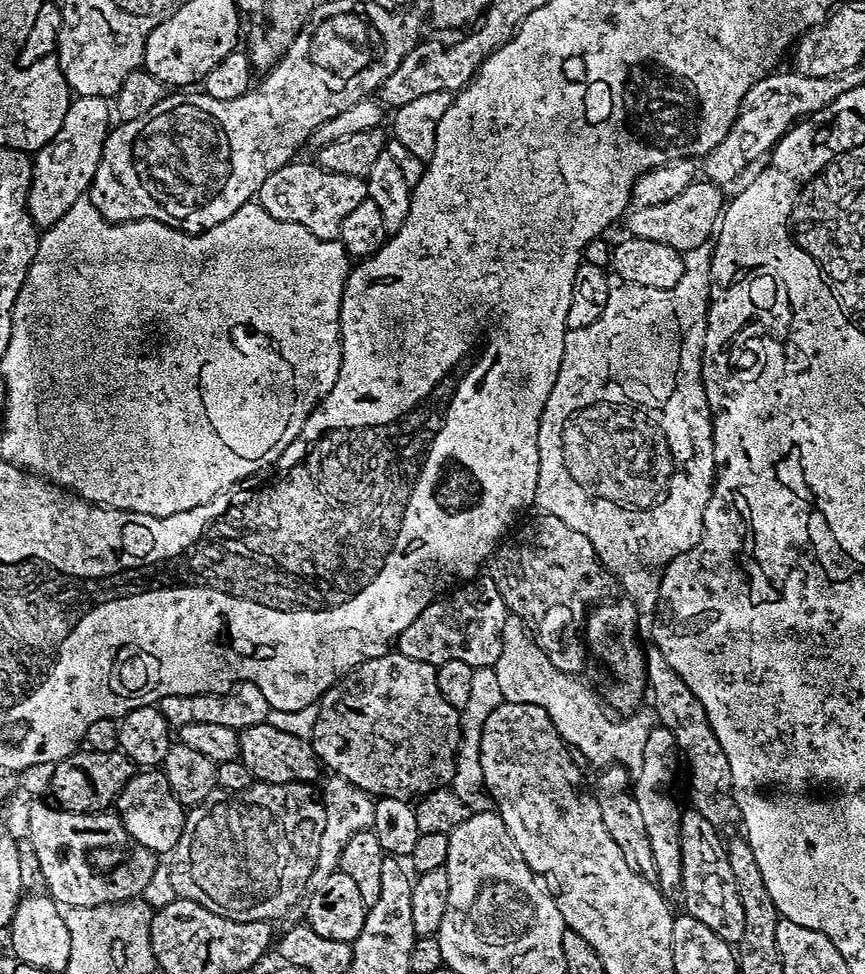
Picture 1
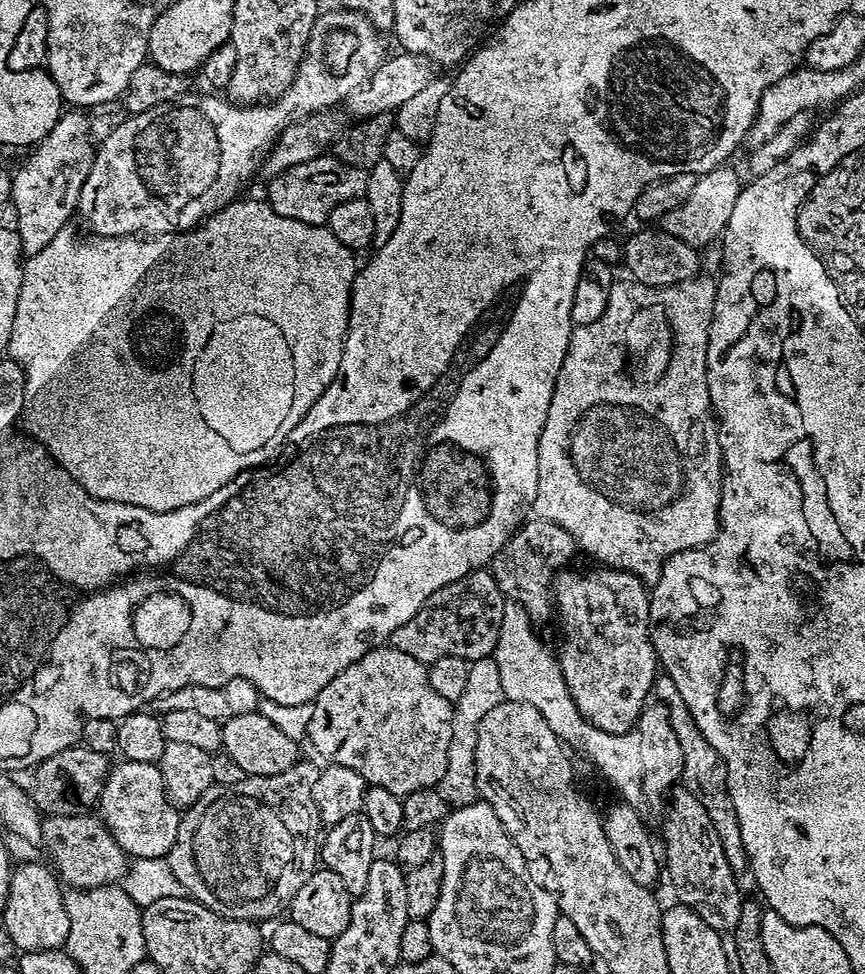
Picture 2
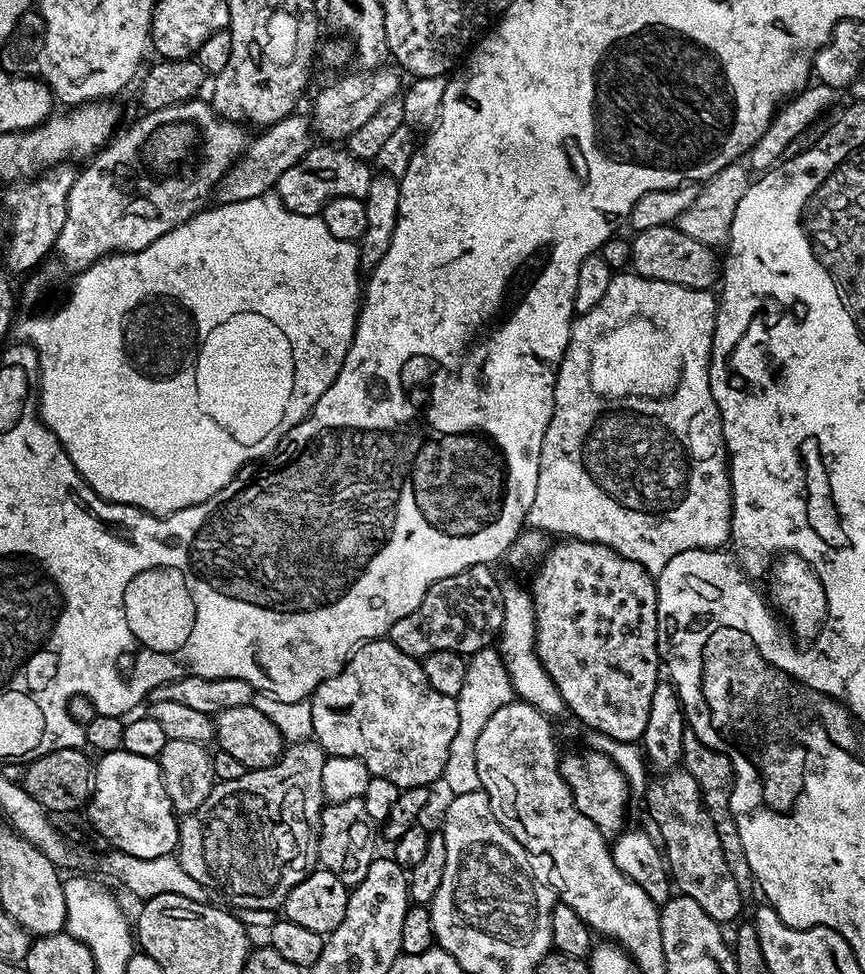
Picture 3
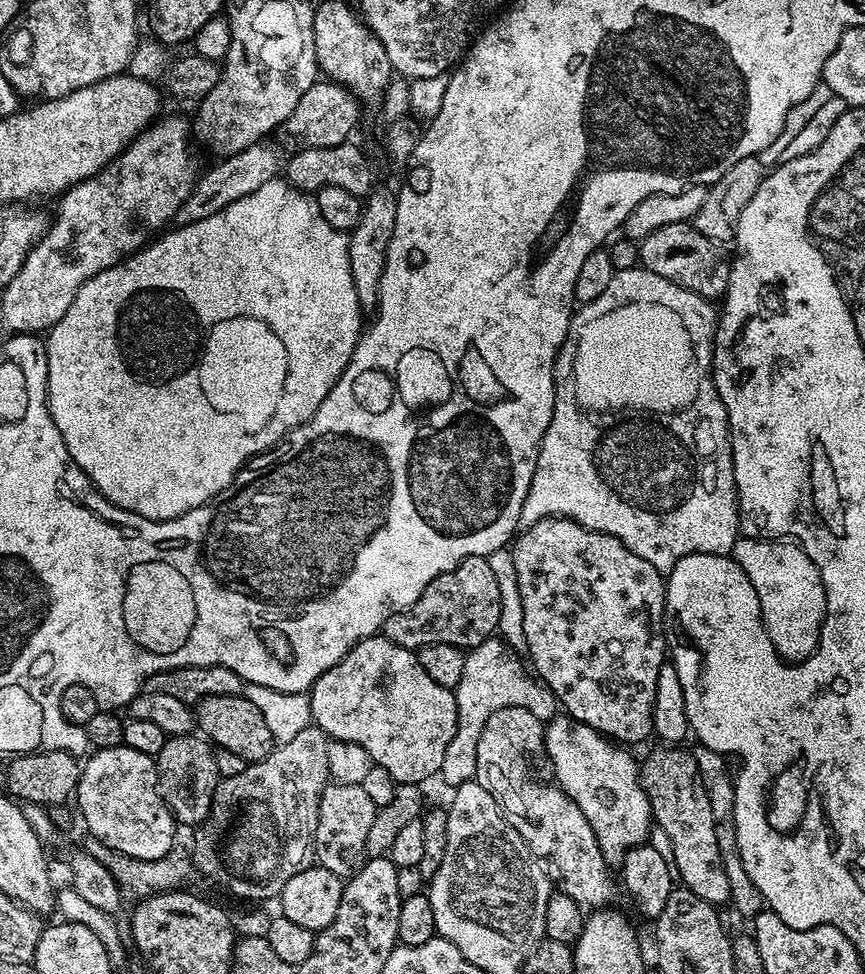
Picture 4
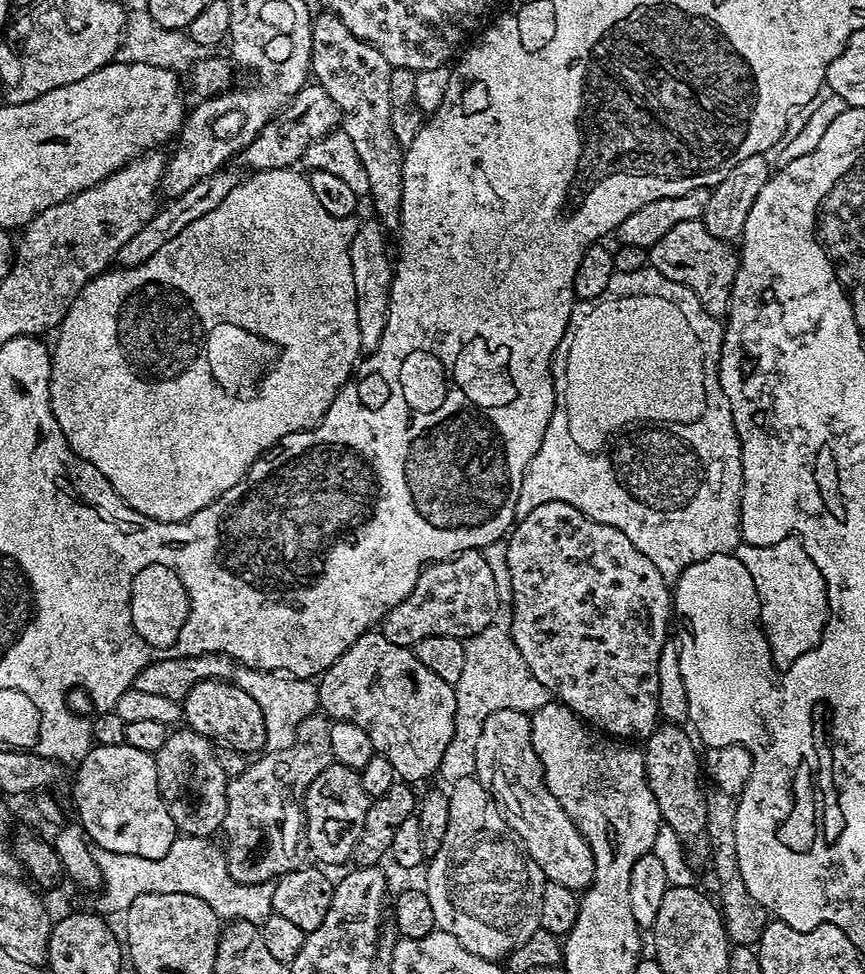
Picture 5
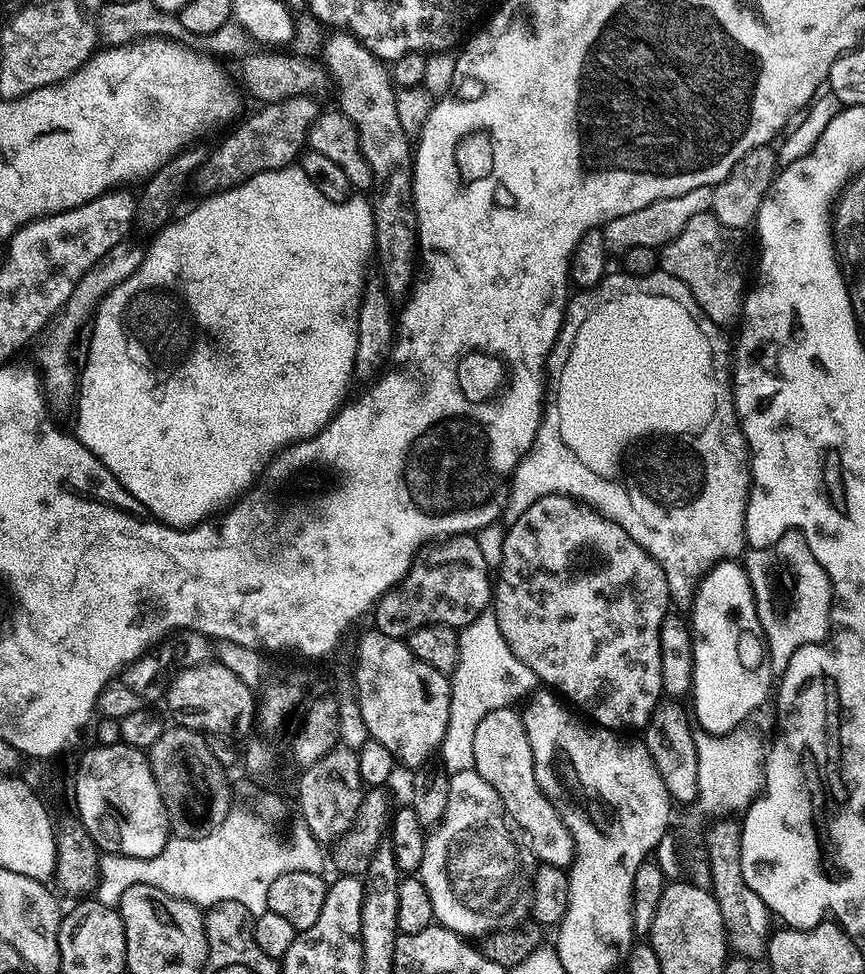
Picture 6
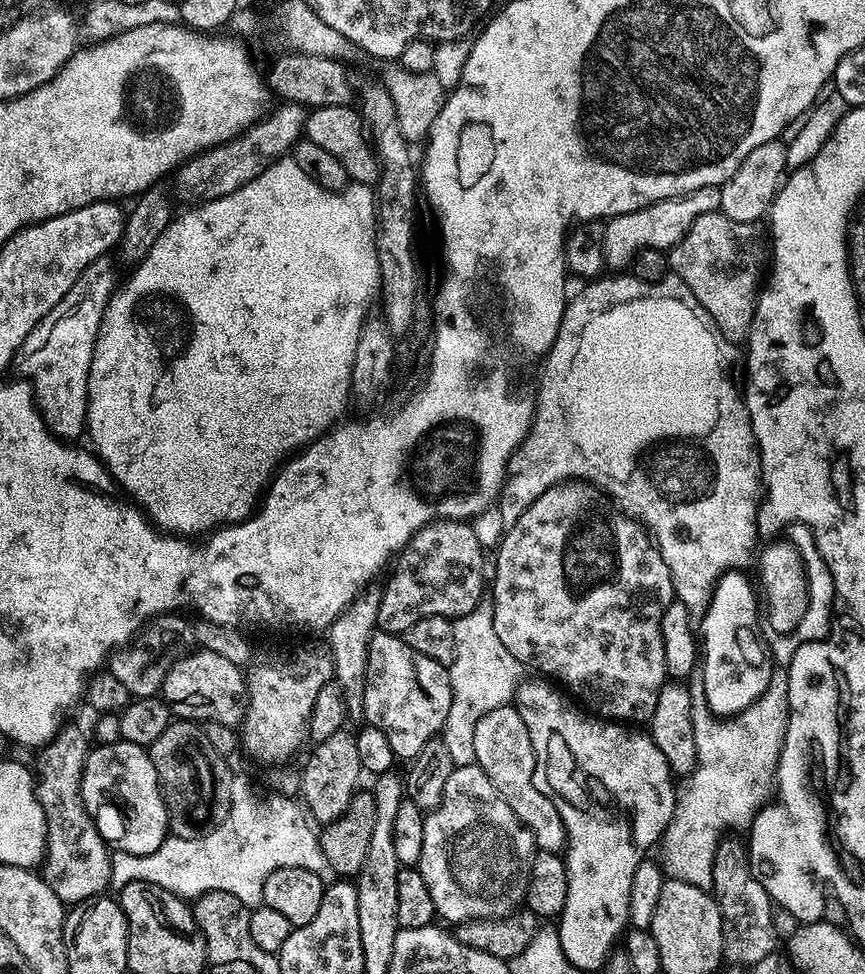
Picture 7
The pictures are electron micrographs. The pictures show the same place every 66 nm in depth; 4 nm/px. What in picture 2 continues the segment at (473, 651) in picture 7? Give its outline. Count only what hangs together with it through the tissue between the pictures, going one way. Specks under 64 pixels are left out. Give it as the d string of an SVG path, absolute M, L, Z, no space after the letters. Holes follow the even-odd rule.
M495 659L474 660L470 663L470 679L466 682L466 691L454 706L452 721L452 741L450 750L446 754L446 774L442 774L438 791L448 801L452 808L461 808L467 804L477 803L480 787L476 781L476 743L478 730L482 718L494 710L494 706L503 704L504 691L502 690L502 674L498 674Z

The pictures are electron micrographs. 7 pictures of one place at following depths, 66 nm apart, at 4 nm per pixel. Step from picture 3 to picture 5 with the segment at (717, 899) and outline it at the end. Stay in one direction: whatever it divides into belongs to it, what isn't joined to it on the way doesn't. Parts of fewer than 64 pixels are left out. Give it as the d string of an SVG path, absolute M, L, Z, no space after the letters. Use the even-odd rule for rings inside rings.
M661 723L646 737L642 744L644 769L648 785L658 802L661 821L673 828L673 832L690 849L693 861L709 859L708 833L706 832L706 792L700 789L702 760L696 757L697 745L693 737L678 724Z

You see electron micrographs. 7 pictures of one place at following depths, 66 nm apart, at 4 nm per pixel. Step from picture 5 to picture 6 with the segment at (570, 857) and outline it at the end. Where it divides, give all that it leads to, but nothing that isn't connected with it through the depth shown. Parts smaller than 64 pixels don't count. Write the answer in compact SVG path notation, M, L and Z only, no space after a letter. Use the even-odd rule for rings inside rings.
M515 707L494 710L478 722L478 731L474 734L474 762L474 771L482 774L482 778L486 778L486 782L490 782L502 798L509 821L528 835L527 847L530 852L532 847L537 861L567 869L576 858L576 844L564 819L553 806L552 799L538 786L530 738L526 738L523 715Z

